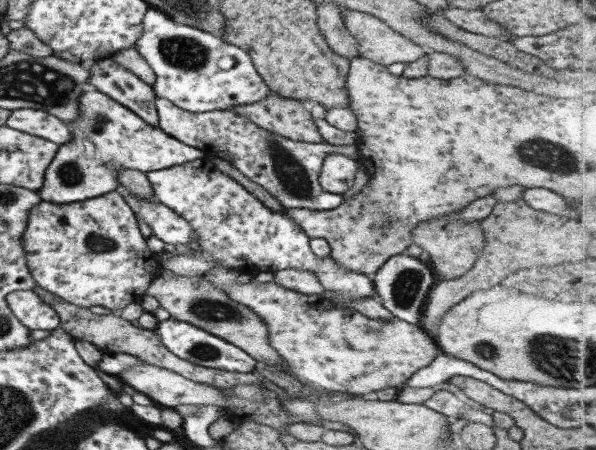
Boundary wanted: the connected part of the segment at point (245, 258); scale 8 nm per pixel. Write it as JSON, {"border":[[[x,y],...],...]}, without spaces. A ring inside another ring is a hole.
{"border":[[[206,156],[182,165],[147,171],[145,174],[155,201],[186,219],[198,241],[194,243],[194,253],[190,255],[171,251],[169,259],[162,261],[158,258],[161,273],[194,278],[203,277],[212,267],[234,267],[240,273],[262,273],[268,276],[284,268],[300,268],[312,271],[322,287],[334,293],[332,298],[326,299],[334,309],[351,309],[350,301],[356,301],[360,297],[375,298],[371,277],[336,265],[332,257],[318,259],[310,251],[309,237],[304,235],[294,219],[290,219],[284,210],[270,211],[268,207],[264,207],[234,179],[218,171]]]}

